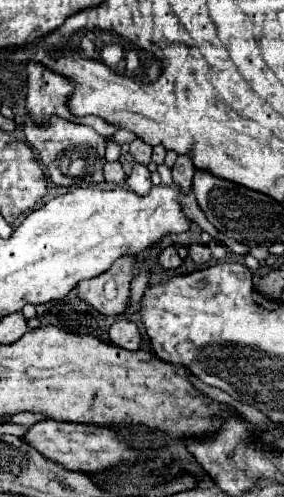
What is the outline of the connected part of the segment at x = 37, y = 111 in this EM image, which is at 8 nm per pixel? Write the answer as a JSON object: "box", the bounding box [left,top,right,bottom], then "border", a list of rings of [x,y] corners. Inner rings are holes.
{"box":[27,63,117,137],"border":[[[29,63],[27,65],[27,115],[31,115],[33,123],[35,125],[41,125],[41,123],[49,123],[51,117],[61,117],[61,119],[67,119],[71,123],[79,123],[79,125],[89,125],[93,127],[101,137],[109,137],[117,131],[117,127],[113,125],[107,125],[107,121],[99,119],[99,117],[75,117],[69,113],[67,109],[67,97],[71,95],[73,91],[73,85],[71,81],[67,81],[63,75],[57,75],[57,73],[51,73],[47,67],[39,65],[39,63]]]}

